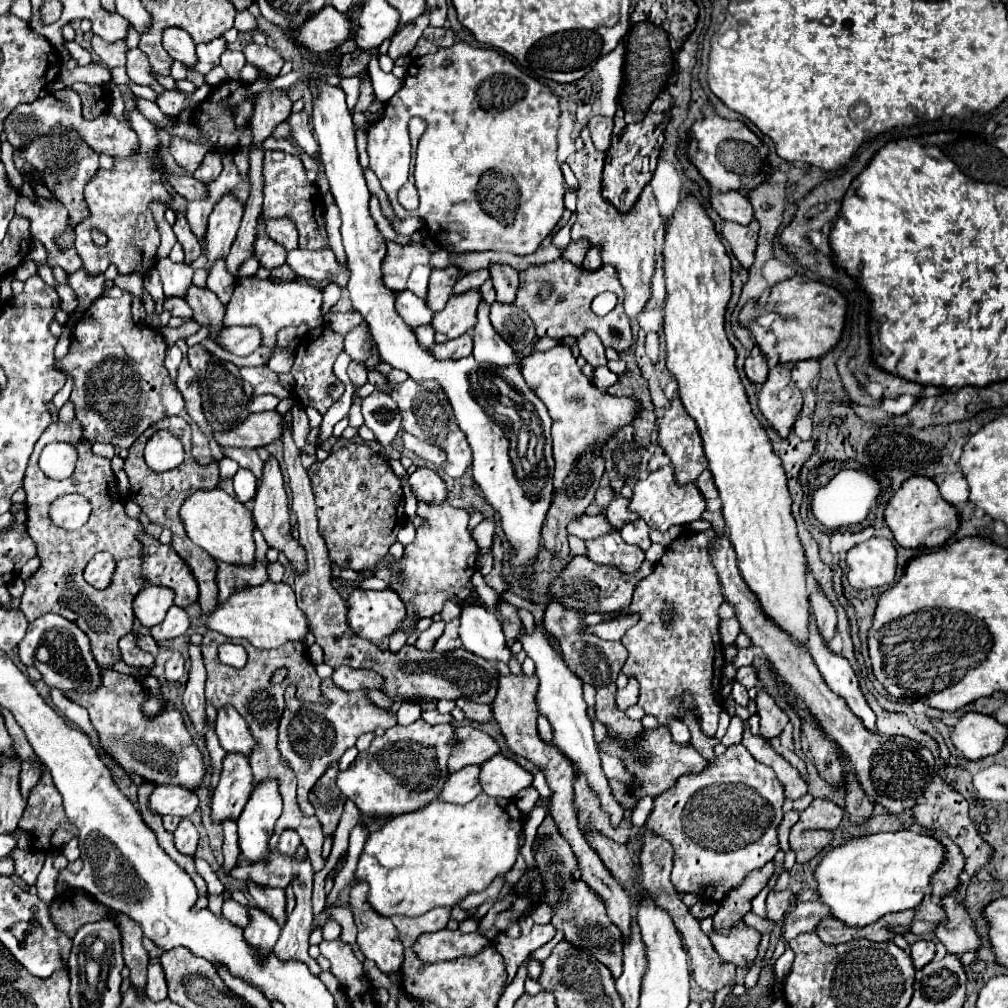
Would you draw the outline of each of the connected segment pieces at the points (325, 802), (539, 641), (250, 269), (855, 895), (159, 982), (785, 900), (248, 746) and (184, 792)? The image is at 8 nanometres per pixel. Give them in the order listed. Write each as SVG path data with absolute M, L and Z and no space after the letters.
M334 762L326 770L326 774L318 780L318 784L310 792L310 804L316 808L316 818L322 824L324 836L330 836L330 832L336 832L336 826L342 816L344 796L340 794L336 776L338 776L338 762Z
M536 622L534 624L534 632L532 634L524 634L520 638L520 642L524 644L524 652L534 660L536 664L536 678L538 678L538 692L536 692L536 704L538 704L538 712L542 716L548 718L550 726L552 726L552 744L564 754L568 756L568 760L574 766L574 774L582 774L588 784L590 790L594 790L594 794L600 800L600 806L606 814L610 814L610 824L618 826L624 820L624 808L618 804L618 800L614 798L614 792L608 784L608 778L602 772L602 762L600 762L600 754L598 754L598 744L594 740L592 734L592 722L588 718L587 704L582 698L582 680L578 676L574 676L574 672L568 668L566 660L562 658L562 654L556 650L548 630L544 628L544 622Z
M250 258L250 260L244 260L244 264L238 268L238 274L236 274L236 278L240 280L240 278L248 278L248 276L254 276L258 268L260 268L258 260L254 260L254 258Z
M900 830L854 838L822 858L816 868L818 894L838 920L852 926L874 924L874 920L888 912L902 912L920 906L926 888L944 858L946 850L932 834Z
M150 964L148 966L148 984L146 984L146 996L154 1002L166 1000L166 980L164 980L164 972L160 968L160 964Z
M782 890L782 892L770 892L768 894L768 900L766 900L766 918L772 920L772 922L780 922L788 904L790 904L790 898L794 894L790 890Z
M232 706L218 710L216 734L226 752L238 752L242 756L250 756L250 752L256 746L254 736L250 736L248 724L242 720L242 716Z
M174 784L158 786L150 796L150 810L158 814L174 814L180 818L190 816L198 808L198 796L194 790L180 788Z

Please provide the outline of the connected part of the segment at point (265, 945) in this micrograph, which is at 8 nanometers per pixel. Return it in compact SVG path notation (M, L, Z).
M250 906L248 912L250 912L250 926L244 930L244 940L248 944L254 944L254 948L258 948L262 956L266 956L266 952L272 952L276 944L280 936L280 928L266 912Z

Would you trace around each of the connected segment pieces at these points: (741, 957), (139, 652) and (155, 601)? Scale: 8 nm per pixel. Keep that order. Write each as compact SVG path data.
M736 924L728 936L710 932L710 940L724 962L732 962L734 966L746 970L754 968L762 940L762 936L756 930L748 928L746 924Z
M130 632L120 640L120 652L122 652L122 660L130 666L146 666L150 668L154 662L154 656L150 656L148 652L144 652L138 642L136 642L138 634Z
M148 584L134 600L134 614L142 626L152 628L164 620L168 608L174 604L172 600L174 592L170 592L170 588L154 588Z

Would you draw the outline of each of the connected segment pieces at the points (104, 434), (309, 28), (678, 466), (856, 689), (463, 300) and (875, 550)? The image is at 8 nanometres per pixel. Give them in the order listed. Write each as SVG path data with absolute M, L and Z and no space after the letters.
M124 292L122 300L96 300L74 326L68 356L56 362L62 372L74 378L70 400L74 402L76 418L84 426L84 438L92 444L110 442L120 448L130 448L132 442L158 420L180 416L192 426L192 454L196 454L196 462L210 464L208 440L186 414L182 394L170 382L164 368L166 340L146 322L134 322L130 304L130 292Z
M324 6L316 16L306 20L300 32L294 32L294 40L304 44L310 52L332 52L340 44L354 40L358 34L358 22L338 12L334 6Z
M678 396L672 398L672 404L660 422L658 442L672 460L678 484L694 482L702 470L708 468L702 440L698 436L698 424L690 420L690 414L682 408Z
M810 612L810 642L808 642L808 650L822 674L822 678L826 680L828 688L842 696L848 704L848 708L864 722L864 726L868 730L874 730L874 722L876 722L876 716L872 712L872 708L868 706L868 702L864 700L862 696L862 690L860 690L860 684L858 684L858 678L850 666L850 662L840 656L840 654L834 654L828 644L822 640L820 632L818 632L818 626L814 624L814 616Z
M468 290L464 294L454 294L446 308L442 312L434 314L432 326L436 332L446 334L448 338L458 338L462 334L468 334L474 330L474 324L478 322L478 304L482 296L478 290Z
M870 538L846 554L848 582L858 590L892 586L896 578L896 548L886 538Z

